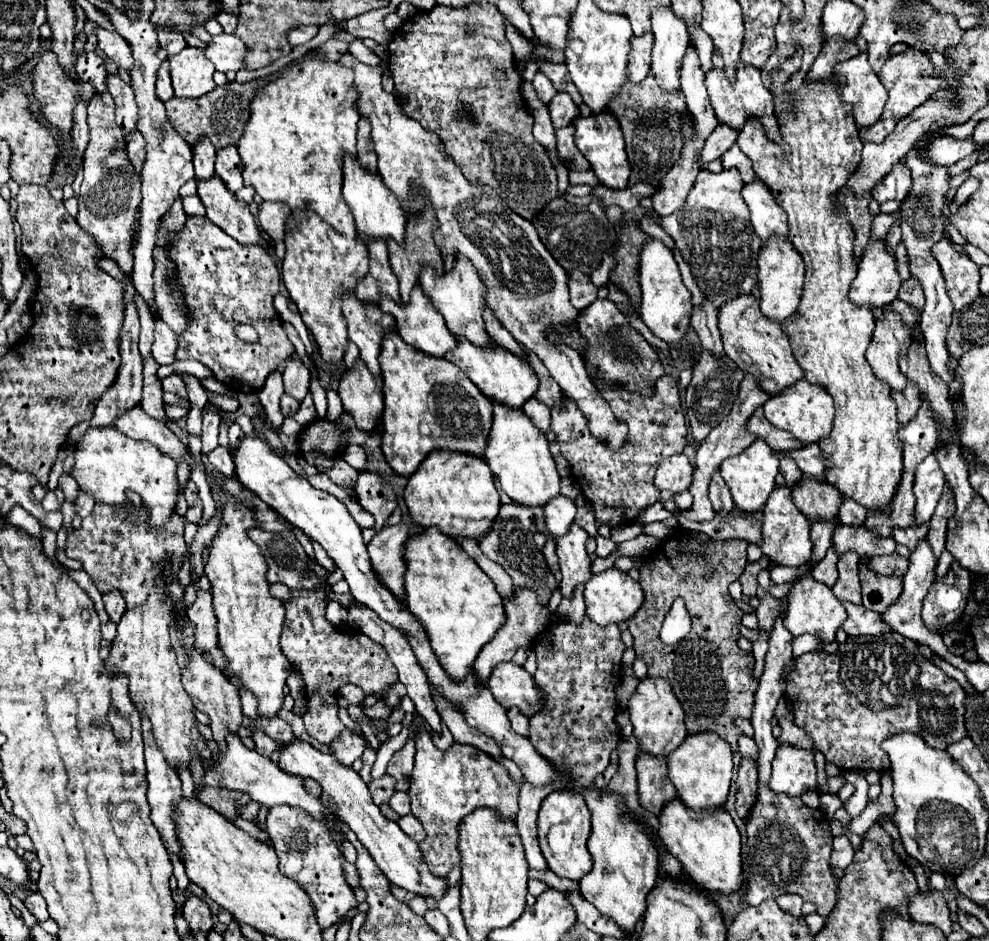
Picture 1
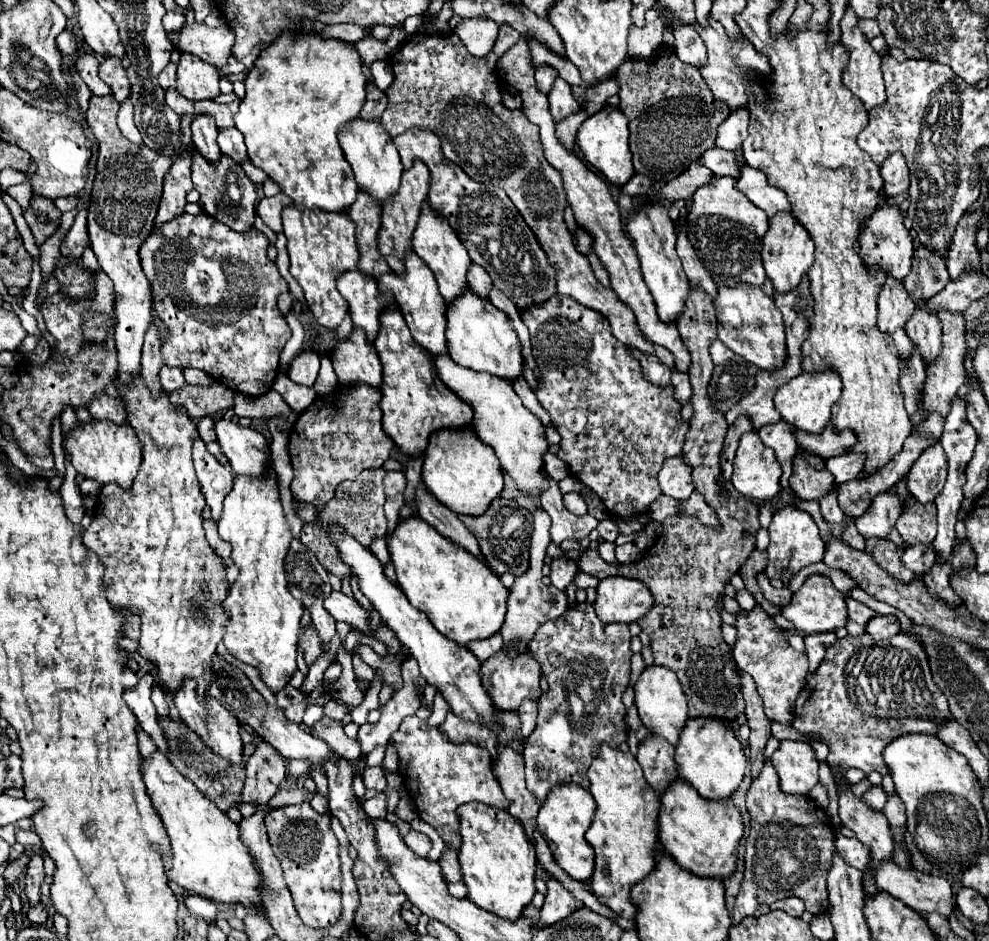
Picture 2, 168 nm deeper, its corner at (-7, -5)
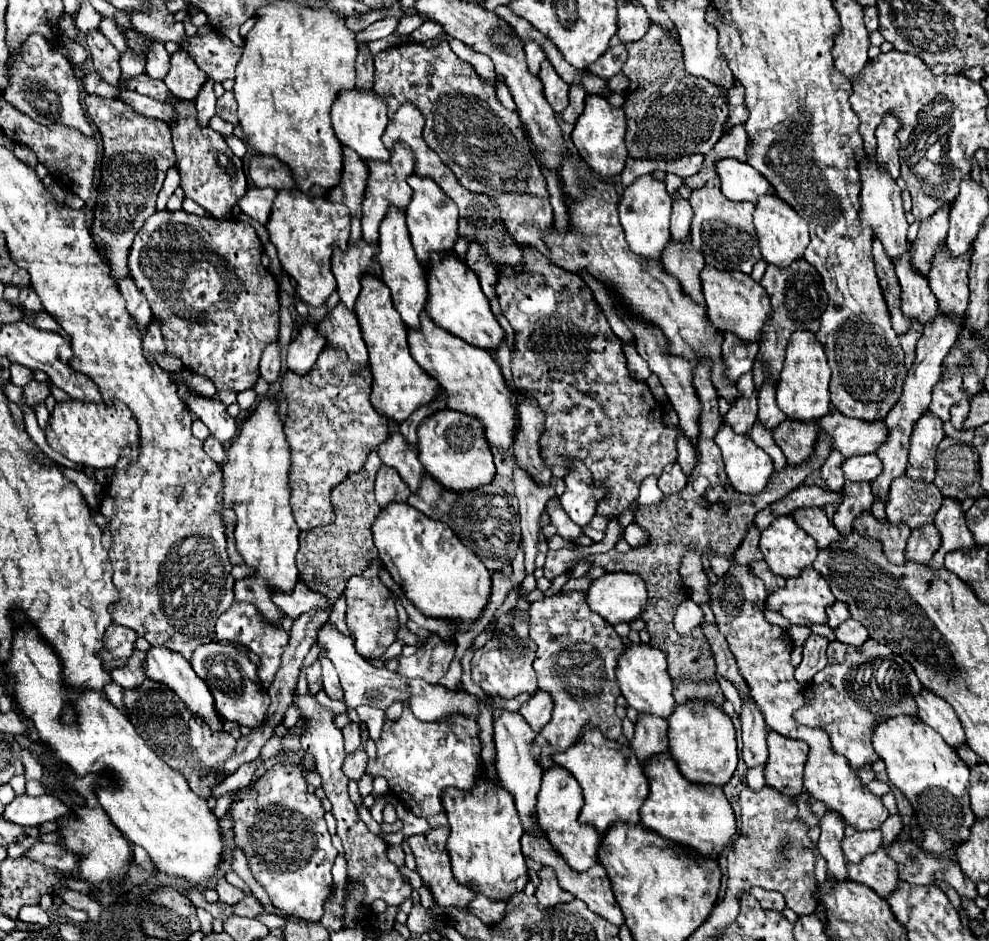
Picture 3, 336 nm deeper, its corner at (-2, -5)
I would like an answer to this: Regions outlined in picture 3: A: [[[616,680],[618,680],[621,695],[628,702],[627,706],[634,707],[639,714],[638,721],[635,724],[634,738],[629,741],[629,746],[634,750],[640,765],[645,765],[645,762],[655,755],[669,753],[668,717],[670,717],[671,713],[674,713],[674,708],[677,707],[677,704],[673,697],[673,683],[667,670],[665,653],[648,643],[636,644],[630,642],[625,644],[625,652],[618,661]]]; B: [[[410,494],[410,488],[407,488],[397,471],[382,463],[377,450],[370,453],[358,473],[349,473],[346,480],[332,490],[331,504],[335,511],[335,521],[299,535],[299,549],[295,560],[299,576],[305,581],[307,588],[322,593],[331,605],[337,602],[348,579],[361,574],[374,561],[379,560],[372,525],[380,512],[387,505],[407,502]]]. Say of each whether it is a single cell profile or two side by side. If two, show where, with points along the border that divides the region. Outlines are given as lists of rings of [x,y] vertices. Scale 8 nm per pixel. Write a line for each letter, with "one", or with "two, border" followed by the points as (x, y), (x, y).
A: two, border (639, 714), (653, 714), (667, 720)
B: two, border (383, 464), (377, 470), (374, 479), (374, 498), (383, 509)

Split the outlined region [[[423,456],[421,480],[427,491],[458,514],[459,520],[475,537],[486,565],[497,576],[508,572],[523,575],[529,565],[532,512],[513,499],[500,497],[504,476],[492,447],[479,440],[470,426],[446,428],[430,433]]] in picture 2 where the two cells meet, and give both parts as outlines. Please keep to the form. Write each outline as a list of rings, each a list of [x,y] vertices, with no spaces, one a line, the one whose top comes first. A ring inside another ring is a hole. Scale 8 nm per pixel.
[[[470,426],[439,429],[430,433],[423,456],[421,480],[427,491],[456,514],[483,514],[503,490],[504,476],[495,451],[479,440]]]
[[[499,496],[491,501],[483,514],[478,516],[458,514],[458,517],[472,537],[475,537],[484,562],[497,576],[508,572],[515,576],[521,576],[528,569],[528,545],[531,543],[532,534],[531,511],[527,511],[513,499],[504,499]]]

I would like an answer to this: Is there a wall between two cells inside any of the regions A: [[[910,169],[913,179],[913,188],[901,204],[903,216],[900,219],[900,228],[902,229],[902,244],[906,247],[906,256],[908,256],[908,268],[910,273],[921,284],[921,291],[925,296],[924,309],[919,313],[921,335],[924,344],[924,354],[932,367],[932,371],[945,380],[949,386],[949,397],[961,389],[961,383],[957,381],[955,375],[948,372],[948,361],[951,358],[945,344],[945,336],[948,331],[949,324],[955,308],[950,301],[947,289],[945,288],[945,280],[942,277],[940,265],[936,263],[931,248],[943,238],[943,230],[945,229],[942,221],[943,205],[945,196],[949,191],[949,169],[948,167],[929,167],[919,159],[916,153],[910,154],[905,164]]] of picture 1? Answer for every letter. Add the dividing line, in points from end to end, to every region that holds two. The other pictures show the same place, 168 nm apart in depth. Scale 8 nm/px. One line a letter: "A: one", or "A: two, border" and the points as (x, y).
A: one

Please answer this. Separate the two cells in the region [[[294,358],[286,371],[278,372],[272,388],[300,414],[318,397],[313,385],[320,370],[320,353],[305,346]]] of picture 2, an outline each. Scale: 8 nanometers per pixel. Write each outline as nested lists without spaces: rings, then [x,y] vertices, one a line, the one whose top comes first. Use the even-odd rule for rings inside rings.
[[[305,346],[288,365],[285,373],[299,385],[313,386],[320,368],[320,353]]]
[[[283,370],[278,372],[272,388],[296,414],[303,413],[318,397],[313,386],[299,385],[291,381]]]

